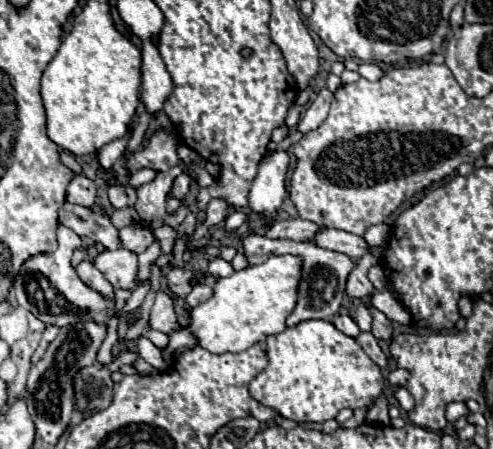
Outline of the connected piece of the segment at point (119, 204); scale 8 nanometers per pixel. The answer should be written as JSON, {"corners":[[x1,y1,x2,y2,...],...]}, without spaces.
{"corners":[[112,186,108,190,108,198,114,208,124,208,124,206,134,206,136,202,136,190,130,186]]}

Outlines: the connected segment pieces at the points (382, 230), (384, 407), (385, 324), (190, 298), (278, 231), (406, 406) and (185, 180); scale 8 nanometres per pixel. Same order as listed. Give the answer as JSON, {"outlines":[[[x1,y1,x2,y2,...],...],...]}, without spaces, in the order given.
{"outlines":[[[374,224,366,230,364,238,370,246,382,246,390,238,390,226,388,224]],[[378,398,374,404,372,404,372,408,368,410,368,416,366,416,370,422,380,422,380,424,388,424,390,422,390,418,388,418,388,402,386,402,386,398]],[[370,306,370,314,372,314,372,334,378,340,390,340,392,338,392,322,374,306]],[[198,284,198,286,194,286,192,292,184,298,184,302,186,302,190,308,196,308,198,304,206,302,210,296,212,296,212,286,208,286,208,284]],[[294,218,294,220,276,222,274,226,270,226,266,236,268,238,290,238,290,240,314,240,316,234,322,230,324,228,318,226,316,222]],[[398,388,396,390,396,398,398,398,402,410,406,410,406,412,414,410,414,398,412,398,412,394,406,388]],[[180,174,176,180,174,180,174,186,172,186,172,196,182,200,188,192,188,184,190,184,190,176,188,174]]]}

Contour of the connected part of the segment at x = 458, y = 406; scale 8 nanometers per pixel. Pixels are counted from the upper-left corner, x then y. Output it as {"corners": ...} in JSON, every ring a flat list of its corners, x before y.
{"corners":[[452,402,446,406,445,416,450,420,450,422,454,422,456,418,464,416,466,412,468,412,468,408,466,408,466,404,464,402]]}

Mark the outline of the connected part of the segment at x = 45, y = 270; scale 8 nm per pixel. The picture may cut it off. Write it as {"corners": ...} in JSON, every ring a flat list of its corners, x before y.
{"corners":[[60,224,58,226,58,248,50,254,34,256,34,260,26,260,26,264,22,266,22,272,18,274,18,280,14,282,14,296,16,296,18,304,24,306,26,310,30,310,44,324,52,324,58,328,68,326,68,324,76,324,76,322,90,322,90,320,98,322,98,324,106,324,112,316,118,316,118,318,134,316,144,302,144,296,148,292,150,282,146,280,146,284,142,284,142,288,136,288,132,292,130,300,124,304,124,308,116,310,114,298,106,298,100,292,96,292,94,288,86,286,78,278,76,270,72,268,70,258,72,258,74,251,81,247,80,236]]}

